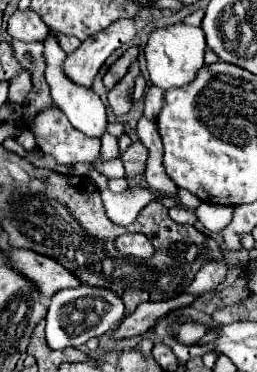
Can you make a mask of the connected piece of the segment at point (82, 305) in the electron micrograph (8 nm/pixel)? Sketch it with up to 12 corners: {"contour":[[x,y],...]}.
{"contour":[[68,287],[46,313],[50,349],[80,347],[124,317],[108,289]]}

